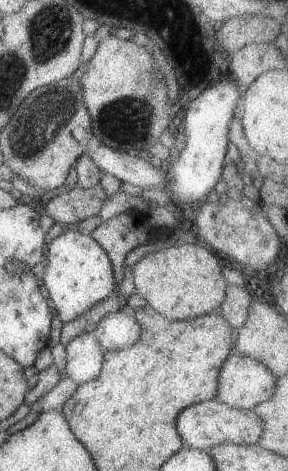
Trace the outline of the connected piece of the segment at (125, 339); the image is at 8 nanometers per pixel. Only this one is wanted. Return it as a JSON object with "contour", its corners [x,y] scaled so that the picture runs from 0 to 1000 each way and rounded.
{"contour":[[[413,656],[351,675],[316,707],[358,743],[389,745],[462,735],[483,718],[483,705],[486,692],[465,669]]]}

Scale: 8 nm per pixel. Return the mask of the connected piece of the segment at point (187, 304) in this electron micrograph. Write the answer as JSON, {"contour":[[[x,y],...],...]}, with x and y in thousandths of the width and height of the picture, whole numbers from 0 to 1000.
{"contour":[[[649,510],[507,539],[455,580],[469,616],[510,648],[587,679],[639,682],[760,658],[788,605],[767,571],[747,544],[701,518]]]}

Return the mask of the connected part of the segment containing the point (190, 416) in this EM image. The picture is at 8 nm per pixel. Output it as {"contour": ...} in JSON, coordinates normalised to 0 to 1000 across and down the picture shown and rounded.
{"contour":[[[740,849],[670,858],[670,862],[649,862],[642,870],[628,870],[615,883],[608,909],[639,938],[639,949],[705,953],[719,960],[736,947],[774,941],[885,945],[910,924],[913,902],[910,892],[899,892],[878,868],[813,868],[771,854]]]}

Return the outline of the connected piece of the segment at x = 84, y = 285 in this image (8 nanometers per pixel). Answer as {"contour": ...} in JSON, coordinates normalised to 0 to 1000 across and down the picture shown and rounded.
{"contour":[[[233,482],[163,518],[149,556],[146,599],[215,686],[299,665],[403,616],[389,565],[358,524],[253,484]]]}

